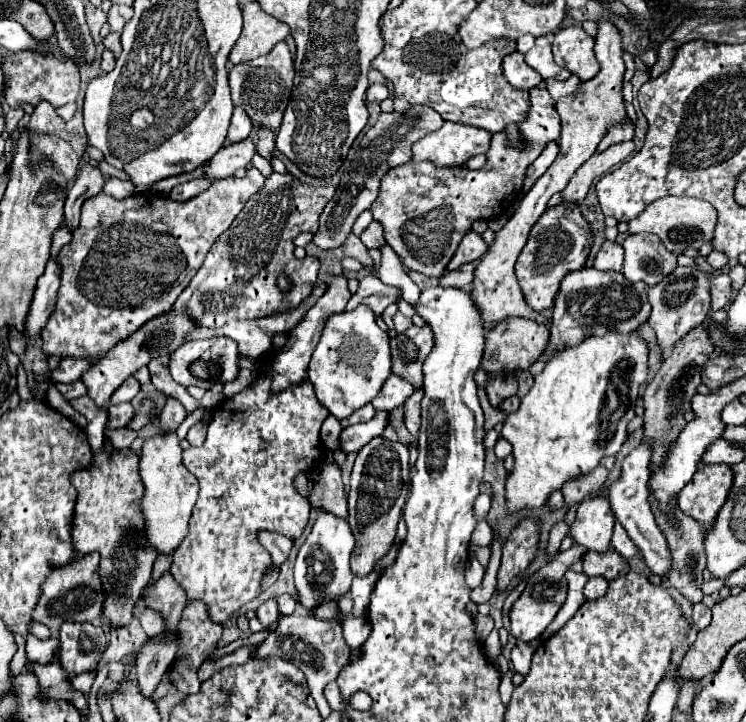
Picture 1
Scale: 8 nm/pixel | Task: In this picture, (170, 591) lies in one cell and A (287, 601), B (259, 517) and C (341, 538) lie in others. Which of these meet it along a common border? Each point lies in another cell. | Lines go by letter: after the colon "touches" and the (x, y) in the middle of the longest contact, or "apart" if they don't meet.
A: apart
B: touches (179, 585)
C: apart

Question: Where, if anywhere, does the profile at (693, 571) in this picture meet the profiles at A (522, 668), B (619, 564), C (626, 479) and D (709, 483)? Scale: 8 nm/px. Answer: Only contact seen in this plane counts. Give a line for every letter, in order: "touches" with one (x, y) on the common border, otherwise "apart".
A: apart
B: apart
C: touches (663, 534)
D: touches (692, 518)

